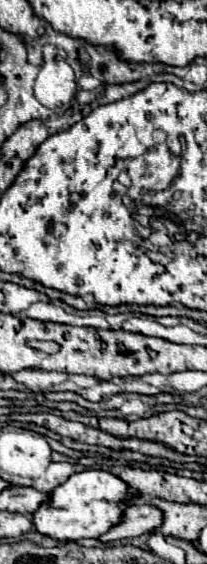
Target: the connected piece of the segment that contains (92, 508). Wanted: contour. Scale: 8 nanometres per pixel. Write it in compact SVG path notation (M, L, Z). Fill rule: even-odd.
M86 469L80 473L70 475L66 483L58 485L46 503L38 507L38 511L32 513L32 525L34 531L40 535L52 537L56 541L78 541L84 537L100 537L106 533L112 525L116 525L122 517L122 511L126 507L128 499L128 485L114 477L108 471L96 471L96 469Z

